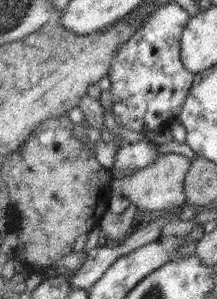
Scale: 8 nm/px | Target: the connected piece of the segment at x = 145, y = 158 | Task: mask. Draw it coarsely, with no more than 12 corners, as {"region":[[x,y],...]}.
{"region":[[144,141],[114,152],[113,171],[144,169],[159,153]]}

